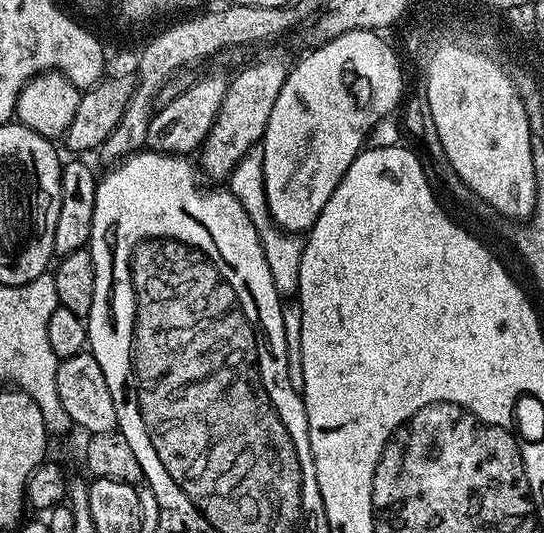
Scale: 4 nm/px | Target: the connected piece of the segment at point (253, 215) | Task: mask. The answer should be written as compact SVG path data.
M253 149L249 153L245 153L245 157L241 157L239 164L231 170L229 190L233 197L237 197L237 201L241 201L241 209L245 209L249 221L253 221L253 225L257 229L265 253L265 262L269 264L269 273L273 276L273 285L277 285L277 293L281 297L298 296L304 240L298 234L282 231L271 221L263 184L262 150Z

